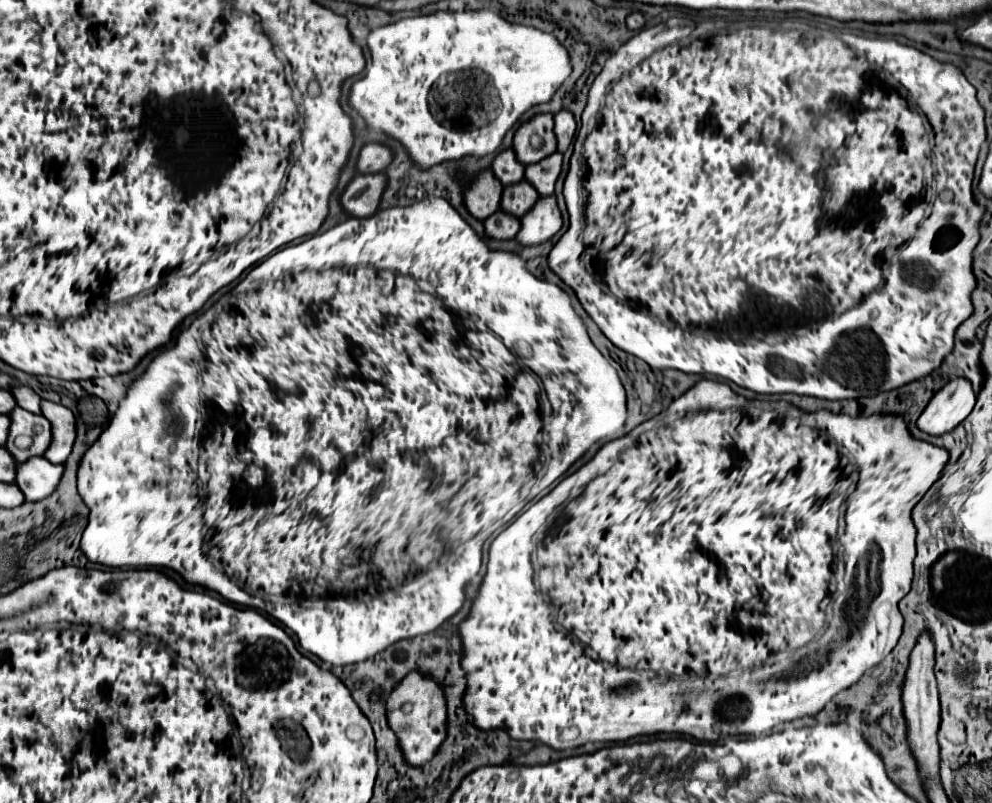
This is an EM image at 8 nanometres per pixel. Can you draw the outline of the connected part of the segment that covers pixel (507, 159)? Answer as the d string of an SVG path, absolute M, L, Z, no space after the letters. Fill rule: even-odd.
M513 149L501 151L501 153L493 159L491 169L493 169L495 177L497 177L503 185L513 185L513 183L521 181L521 179L523 179L523 171L525 171L525 167L517 161Z

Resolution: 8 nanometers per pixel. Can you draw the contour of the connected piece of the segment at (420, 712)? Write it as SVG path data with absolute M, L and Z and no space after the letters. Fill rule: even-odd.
M413 671L401 681L395 691L387 697L387 719L389 727L395 731L399 745L405 753L405 761L409 765L423 765L435 757L437 747L445 739L445 725L447 719L443 715L445 709L445 695L439 683L423 679L421 673Z

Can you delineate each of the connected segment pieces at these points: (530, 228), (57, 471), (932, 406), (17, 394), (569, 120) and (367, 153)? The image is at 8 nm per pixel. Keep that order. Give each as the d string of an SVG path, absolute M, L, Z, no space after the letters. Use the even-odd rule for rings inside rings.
M555 195L539 197L537 205L529 209L525 217L521 217L521 229L515 239L521 245L539 245L549 237L553 237L561 227L563 227L563 219Z
M33 457L33 461L25 461L25 465L17 463L15 485L19 485L27 501L39 501L55 491L61 473L63 465L53 465L45 461L45 457Z
M953 377L931 397L929 405L917 419L917 427L931 435L949 433L971 413L973 405L975 391L971 389L969 381L965 381L965 377Z
M19 385L19 387L11 387L11 393L17 401L19 407L31 411L31 413L41 413L41 397L31 389L31 387L25 387L25 385Z
M561 109L561 111L555 115L555 135L557 135L557 141L559 141L557 151L563 153L563 151L569 147L569 143L573 141L575 129L577 129L577 123L575 123L573 113L567 111L567 109Z
M367 143L361 149L359 161L357 161L357 169L361 173L381 173L385 171L385 167L393 161L393 153L387 145L381 143Z

